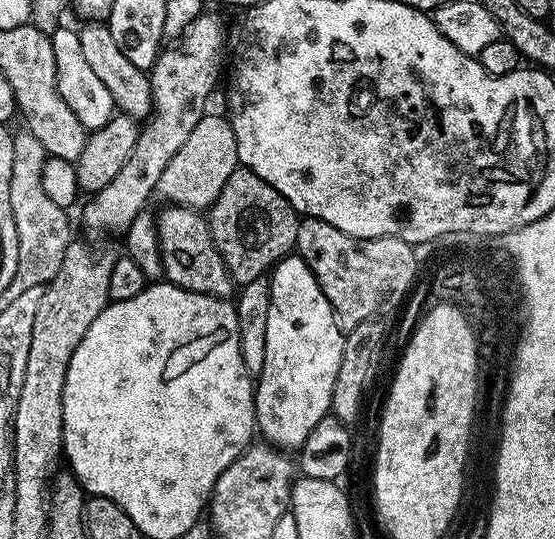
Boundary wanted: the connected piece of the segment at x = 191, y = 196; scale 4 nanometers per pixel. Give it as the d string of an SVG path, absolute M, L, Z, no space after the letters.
M204 114L192 134L184 141L184 146L176 150L176 158L164 166L164 174L160 174L160 182L156 182L154 196L166 201L170 206L185 206L195 210L209 209L216 202L220 190L224 190L224 182L232 178L239 167L236 154L236 134L232 134L232 126L225 115L210 116Z

